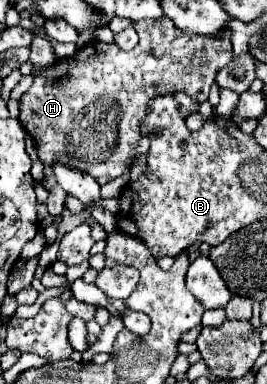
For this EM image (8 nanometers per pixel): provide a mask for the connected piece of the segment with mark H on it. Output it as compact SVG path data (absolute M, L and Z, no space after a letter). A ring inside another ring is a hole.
M167 16L159 18L159 20L139 20L137 22L137 34L139 34L139 44L131 50L131 52L125 52L121 50L117 44L105 44L105 42L99 42L99 40L93 40L89 44L85 44L75 56L71 58L63 58L63 60L57 60L55 64L47 66L47 68L33 68L33 86L21 96L19 104L21 104L21 122L25 126L25 130L29 130L29 134L33 136L35 144L37 144L37 154L39 154L39 160L43 164L65 164L65 166L77 166L77 168L85 168L89 172L95 172L95 176L99 176L101 172L101 166L103 166L103 180L107 182L107 178L117 178L117 176L123 176L129 172L129 168L133 166L133 148L135 144L141 140L141 134L139 134L139 120L143 120L143 112L147 112L147 104L151 102L151 96L161 96L161 94L171 94L171 92L187 92L187 96L191 96L191 100L195 102L203 102L207 100L209 96L209 88L211 84L215 82L215 76L217 72L227 66L232 60L232 44L231 44L231 28L227 26L227 32L223 32L223 36L219 36L221 40L207 40L205 36L187 36L185 32L179 32L179 28L175 28L171 24L171 20L167 20Z

